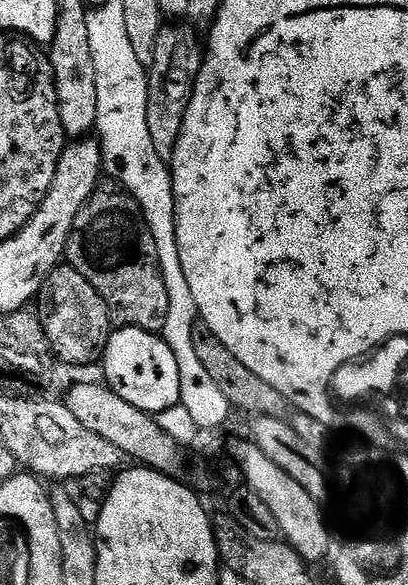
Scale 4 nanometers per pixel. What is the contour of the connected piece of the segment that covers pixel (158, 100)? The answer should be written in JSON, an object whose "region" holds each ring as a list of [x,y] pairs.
{"region":[[[171,22],[161,30],[157,38],[157,50],[153,50],[153,62],[147,74],[147,117],[149,118],[149,135],[153,138],[153,147],[162,160],[171,161],[189,102],[193,98],[195,83],[203,65],[204,45],[199,44],[199,36],[194,27],[186,22]]]}

